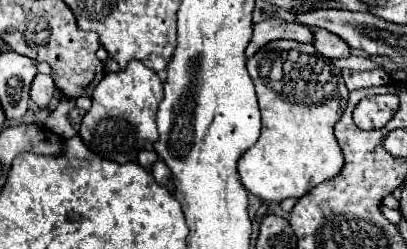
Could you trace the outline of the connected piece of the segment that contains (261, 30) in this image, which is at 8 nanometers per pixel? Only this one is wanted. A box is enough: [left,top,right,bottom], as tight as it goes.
[246,18,312,58]

